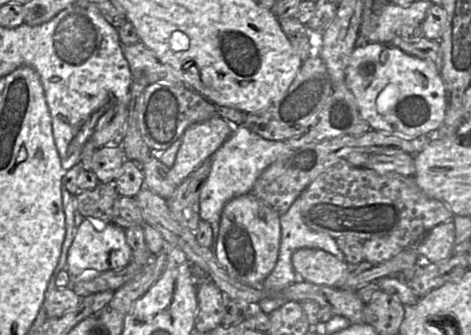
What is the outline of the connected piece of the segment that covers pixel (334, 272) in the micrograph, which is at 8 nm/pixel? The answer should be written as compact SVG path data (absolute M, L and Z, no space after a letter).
M314 248L295 251L292 265L299 279L335 288L344 286L352 268L334 255Z

